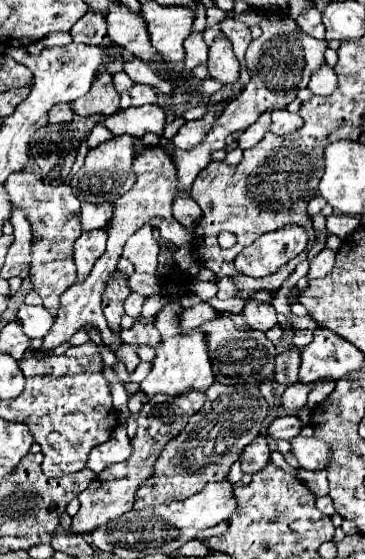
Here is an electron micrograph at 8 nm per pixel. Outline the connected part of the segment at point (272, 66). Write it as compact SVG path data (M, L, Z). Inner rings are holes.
M265 16L261 20L263 34L253 40L247 48L247 70L249 84L245 90L223 110L223 114L213 124L211 132L205 140L193 150L175 150L175 164L179 168L179 190L189 190L197 178L197 174L209 164L209 156L213 150L223 148L223 140L233 132L247 130L261 114L265 114L273 106L287 106L295 100L297 92L307 88L309 78L323 68L325 64L325 40L317 40L307 36L291 18Z

